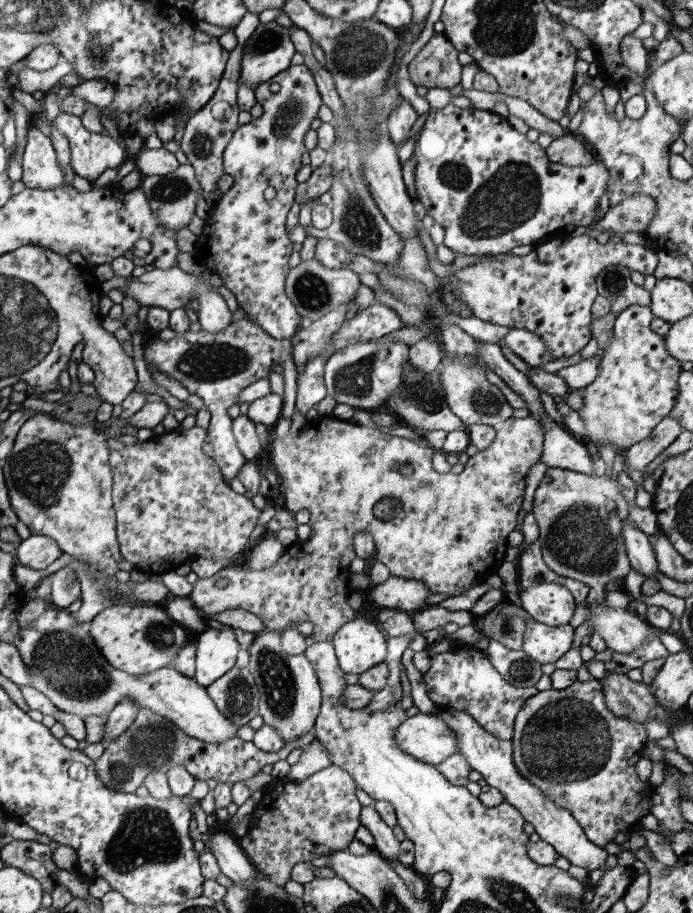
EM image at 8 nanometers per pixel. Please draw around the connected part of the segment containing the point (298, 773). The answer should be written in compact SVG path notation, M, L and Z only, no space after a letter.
M311 742L307 745L300 756L300 760L290 768L290 774L287 775L289 780L306 780L308 776L312 776L318 770L324 770L332 765L330 754L326 752L323 742Z

